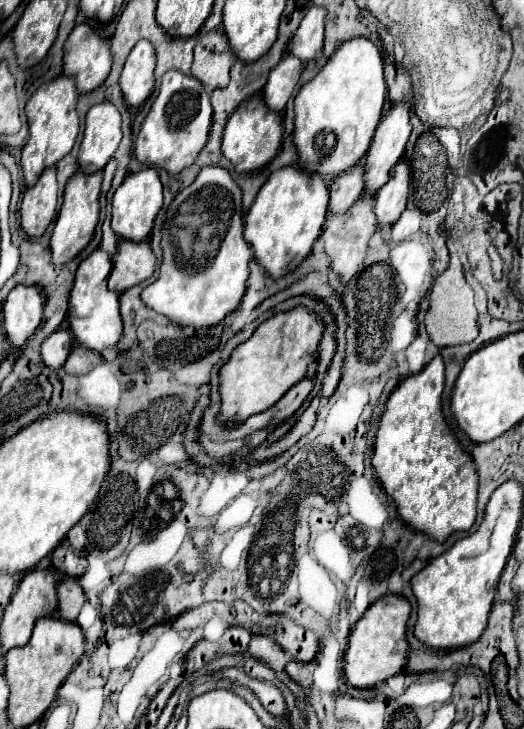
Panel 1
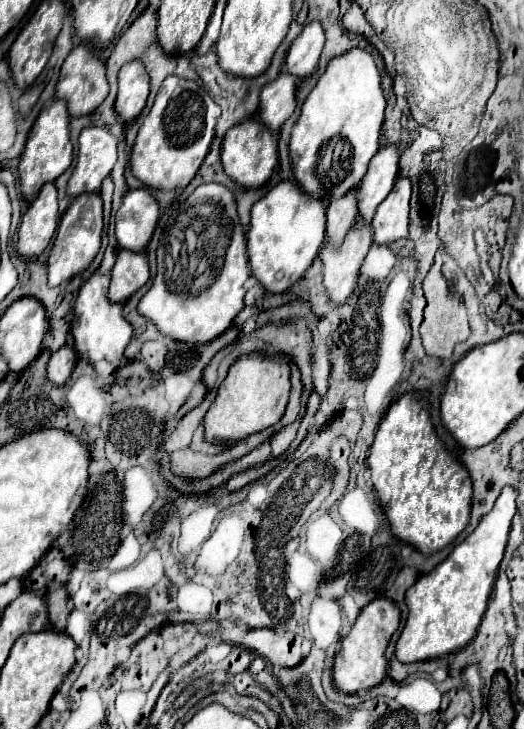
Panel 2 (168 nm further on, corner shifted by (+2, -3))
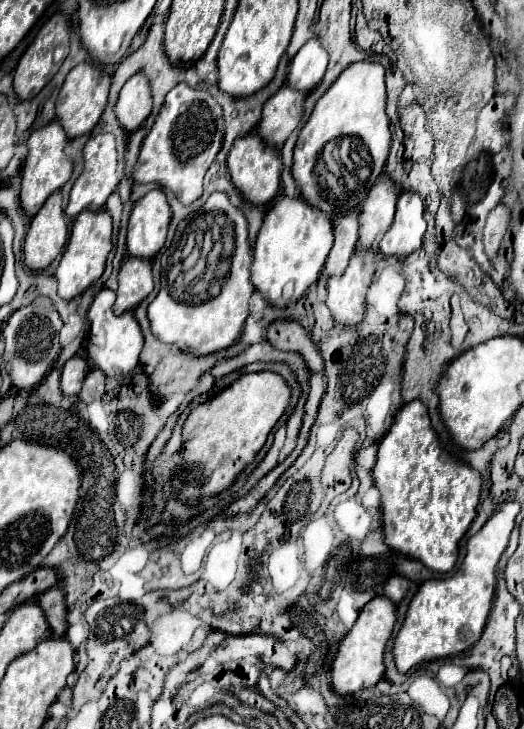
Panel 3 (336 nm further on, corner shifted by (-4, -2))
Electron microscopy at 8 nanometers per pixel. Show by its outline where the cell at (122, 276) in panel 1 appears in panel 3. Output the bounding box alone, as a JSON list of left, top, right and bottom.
[114,258,154,316]

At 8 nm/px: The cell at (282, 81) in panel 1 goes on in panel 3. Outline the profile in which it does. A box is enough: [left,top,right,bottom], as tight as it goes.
[258,86,306,148]

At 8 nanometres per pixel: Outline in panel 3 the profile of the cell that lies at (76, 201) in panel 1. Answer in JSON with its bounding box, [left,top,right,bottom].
[56,210,112,300]

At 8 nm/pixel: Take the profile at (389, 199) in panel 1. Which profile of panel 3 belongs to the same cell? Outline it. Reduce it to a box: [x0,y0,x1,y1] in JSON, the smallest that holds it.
[380,192,424,260]

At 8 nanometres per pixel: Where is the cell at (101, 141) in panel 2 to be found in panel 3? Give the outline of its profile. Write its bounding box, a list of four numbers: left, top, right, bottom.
[66,134,120,218]

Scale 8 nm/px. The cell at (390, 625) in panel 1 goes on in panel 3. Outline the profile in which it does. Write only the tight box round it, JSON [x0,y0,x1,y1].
[332,596,396,694]

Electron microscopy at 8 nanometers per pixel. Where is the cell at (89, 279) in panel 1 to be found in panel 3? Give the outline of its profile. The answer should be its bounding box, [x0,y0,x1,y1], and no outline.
[88,288,144,376]

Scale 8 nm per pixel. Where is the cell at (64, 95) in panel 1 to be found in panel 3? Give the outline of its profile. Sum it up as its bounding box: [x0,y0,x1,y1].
[20,120,72,218]

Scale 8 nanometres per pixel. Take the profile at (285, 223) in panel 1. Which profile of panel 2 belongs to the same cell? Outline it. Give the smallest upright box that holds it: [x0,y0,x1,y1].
[246,181,326,293]

